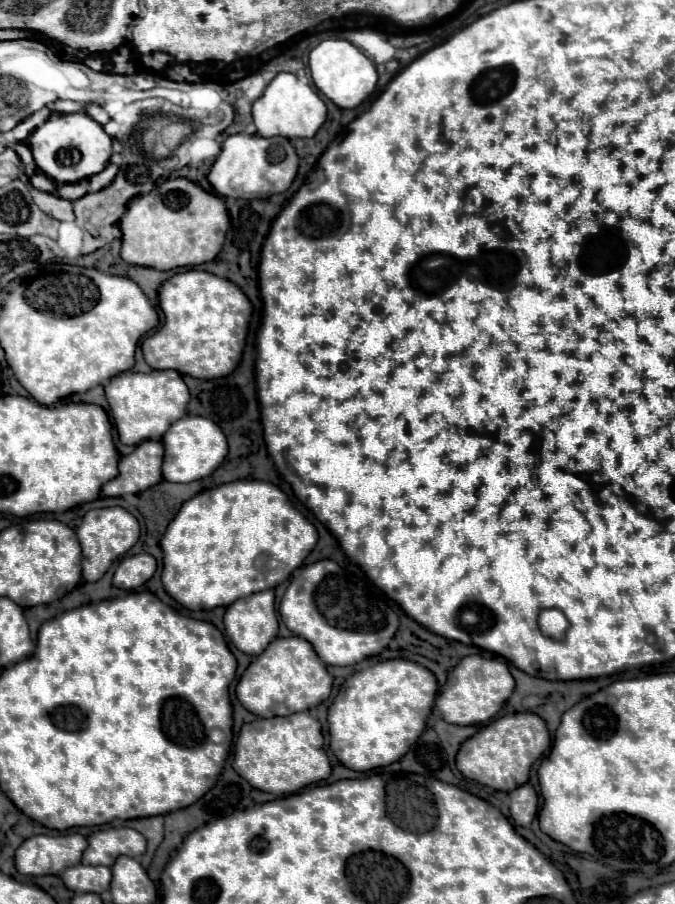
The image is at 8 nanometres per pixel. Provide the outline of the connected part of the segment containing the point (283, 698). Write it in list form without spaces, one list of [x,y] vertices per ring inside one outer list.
[[[292,636],[276,638],[274,642],[270,642],[270,646],[246,668],[236,686],[236,698],[252,714],[262,718],[274,718],[310,710],[326,700],[330,696],[330,690],[332,676],[314,654],[314,648],[304,638]]]

